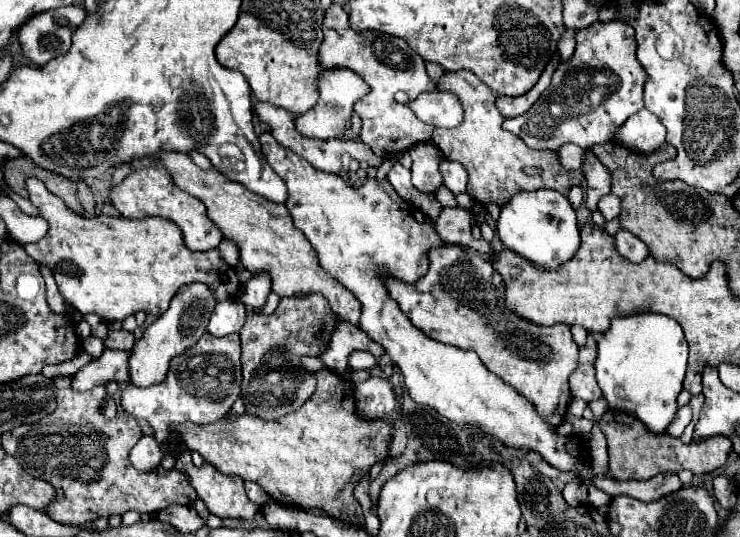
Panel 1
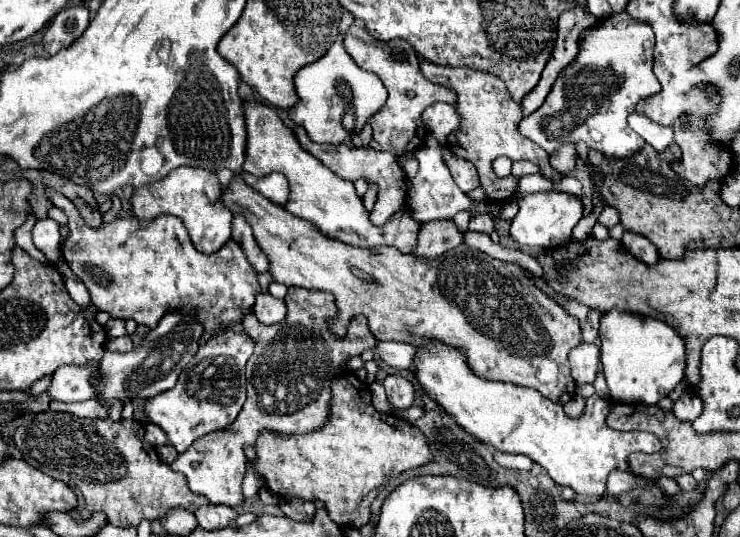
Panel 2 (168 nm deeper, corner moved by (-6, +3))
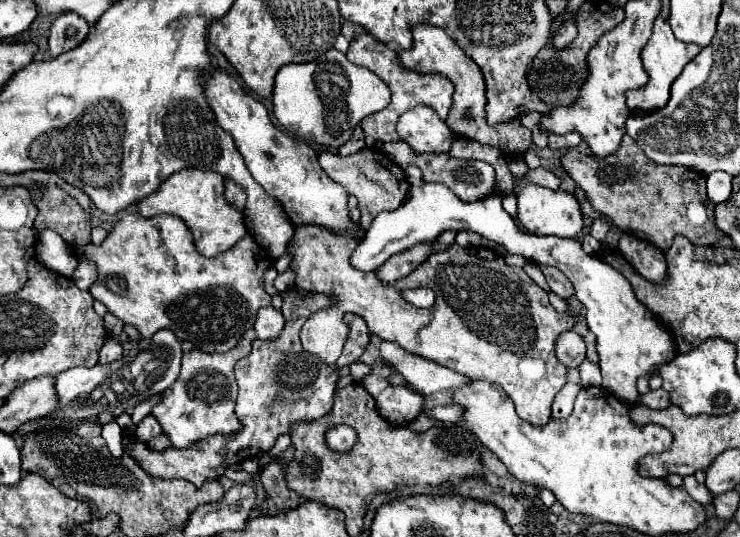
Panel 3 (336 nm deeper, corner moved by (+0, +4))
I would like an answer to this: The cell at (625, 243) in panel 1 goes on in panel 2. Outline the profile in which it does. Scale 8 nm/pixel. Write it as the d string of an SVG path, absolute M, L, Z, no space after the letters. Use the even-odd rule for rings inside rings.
M625 231L621 243L627 247L627 251L631 251L631 255L635 255L639 261L643 261L647 265L655 265L661 259L657 253L657 247L643 235Z

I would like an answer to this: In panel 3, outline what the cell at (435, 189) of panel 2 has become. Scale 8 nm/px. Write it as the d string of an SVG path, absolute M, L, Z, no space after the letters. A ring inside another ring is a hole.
M423 182L421 186L411 186L407 200L397 210L393 210L393 212L381 212L373 220L371 228L365 232L365 238L359 240L359 246L353 252L353 256L351 256L351 264L357 266L359 270L365 270L365 272L377 270L389 256L393 256L393 254L397 254L401 250L407 250L407 248L411 248L417 242L435 240L445 230L455 230L455 232L459 232L459 230L471 230L471 232L481 234L483 238L489 238L489 240L501 244L509 254L521 254L521 256L525 256L529 260L535 260L537 264L555 266L555 268L559 268L573 282L575 296L585 306L587 326L597 336L597 354L601 358L599 360L599 368L601 368L601 374L603 374L603 388L607 388L611 394L615 394L623 402L629 402L629 404L637 402L637 398L639 398L637 380L641 376L647 376L647 378L659 376L659 366L663 366L663 364L667 364L667 362L671 362L675 358L677 350L675 350L675 342L673 342L671 332L635 298L629 280L625 280L623 274L619 274L613 266L601 262L595 256L589 256L581 248L581 242L577 242L577 240L525 234L521 228L515 226L513 218L505 212L505 208L503 208L501 202L503 202L501 194L491 194L491 196L485 196L485 198L481 198L477 202L463 202L445 184L439 184L439 182Z

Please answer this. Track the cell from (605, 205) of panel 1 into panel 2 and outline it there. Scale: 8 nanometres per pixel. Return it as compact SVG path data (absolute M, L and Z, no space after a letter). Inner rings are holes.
M605 207L603 211L601 211L601 215L599 215L599 219L597 219L601 225L605 225L607 229L611 229L613 225L617 225L619 223L619 213L613 209L613 207Z

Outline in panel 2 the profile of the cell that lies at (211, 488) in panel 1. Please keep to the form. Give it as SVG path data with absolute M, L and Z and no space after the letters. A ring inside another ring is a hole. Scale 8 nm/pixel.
M289 287L285 303L289 307L289 313L277 325L269 325L269 327L261 325L253 313L247 313L243 319L245 333L255 341L255 351L247 361L247 401L245 401L241 413L237 415L237 419L225 429L219 429L211 435L203 435L203 439L197 439L185 453L181 453L171 463L173 471L179 471L187 477L189 489L197 495L205 495L211 503L229 505L229 507L239 507L243 503L241 481L243 481L243 475L247 469L247 457L243 453L243 447L253 445L263 429L271 431L279 437L305 435L305 433L313 433L313 431L321 429L329 419L329 407L331 407L331 389L329 387L331 387L333 375L329 377L329 371L333 373L339 365L361 355L365 349L373 351L377 345L377 339L371 335L371 331L367 327L367 319L363 319L363 315L357 315L355 319L351 319L345 339L335 339L327 331L325 321L329 317L335 317L335 313L337 313L335 297L331 293Z

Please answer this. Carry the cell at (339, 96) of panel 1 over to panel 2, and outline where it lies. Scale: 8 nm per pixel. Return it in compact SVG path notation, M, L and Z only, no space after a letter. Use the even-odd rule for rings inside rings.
M335 41L331 49L315 63L301 67L295 73L295 93L299 101L291 107L289 119L301 125L315 143L343 143L361 133L363 125L375 111L379 111L387 99L387 89L375 73L363 71L341 41Z

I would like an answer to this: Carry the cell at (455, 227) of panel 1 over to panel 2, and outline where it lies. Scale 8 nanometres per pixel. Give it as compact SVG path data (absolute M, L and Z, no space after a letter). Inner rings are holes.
M433 221L421 227L413 255L423 259L437 259L459 243L463 243L463 233L455 227L453 221Z

